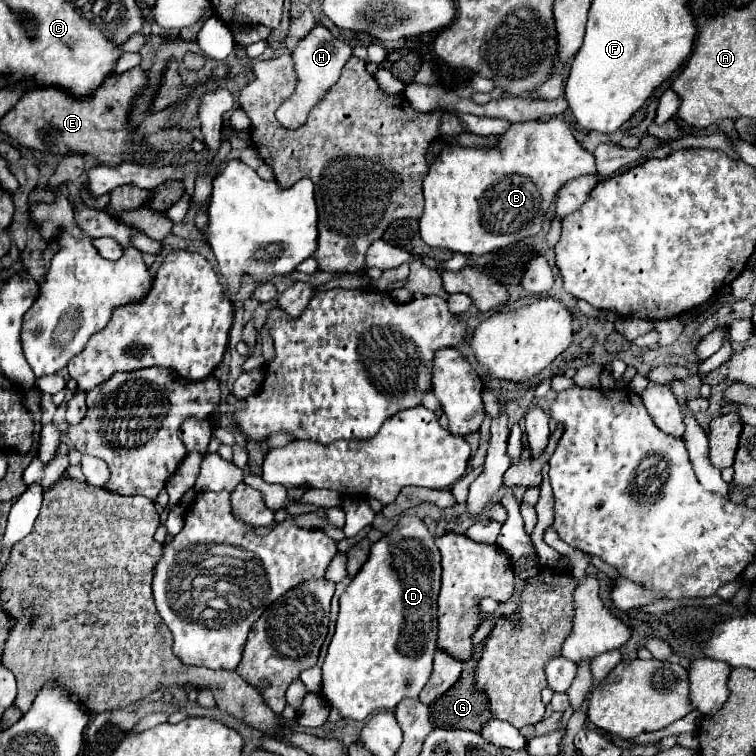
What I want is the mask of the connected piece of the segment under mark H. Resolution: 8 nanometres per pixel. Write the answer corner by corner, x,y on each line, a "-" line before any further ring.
317,24
293,50
293,62
295,62
295,72
297,72
297,88
295,96
285,100
279,110
277,110
277,120
289,128
295,130
305,124
309,110
329,92
329,88
339,80
341,68
345,66
345,60
349,60
353,54
353,48
349,44
343,44
339,38
335,38
325,26

